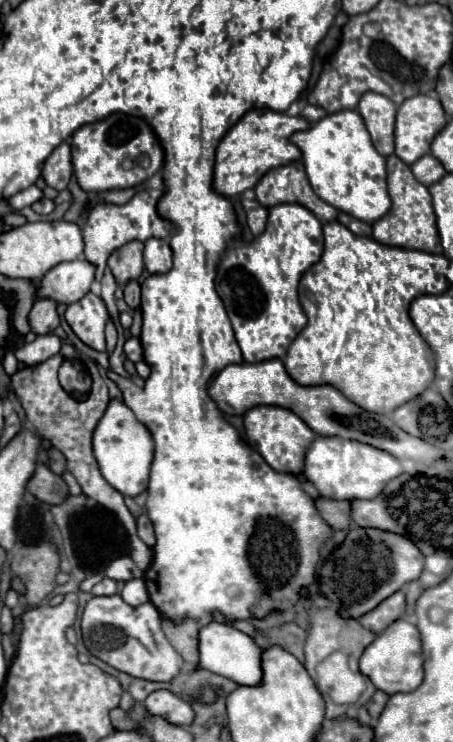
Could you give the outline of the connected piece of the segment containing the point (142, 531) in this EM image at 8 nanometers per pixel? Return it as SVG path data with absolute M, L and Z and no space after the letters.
M141 514L141 516L137 518L137 534L139 534L139 538L141 538L149 548L155 546L155 532L153 532L153 524L151 524L151 520L147 518L147 514Z

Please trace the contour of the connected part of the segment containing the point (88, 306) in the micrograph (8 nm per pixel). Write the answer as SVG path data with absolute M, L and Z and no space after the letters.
M89 292L79 302L69 304L65 312L65 320L83 344L91 346L93 350L107 352L105 346L107 308L99 296Z

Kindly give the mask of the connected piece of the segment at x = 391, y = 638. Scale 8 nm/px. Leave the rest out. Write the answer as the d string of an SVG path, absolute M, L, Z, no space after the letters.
M395 620L389 628L385 628L363 652L359 660L361 674L367 676L377 690L391 694L397 692L413 692L423 682L423 652L421 652L421 640L419 630L415 624L407 620Z

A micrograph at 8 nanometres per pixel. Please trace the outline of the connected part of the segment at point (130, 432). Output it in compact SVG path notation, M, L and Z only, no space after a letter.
M109 402L109 408L93 432L93 454L103 478L123 496L137 496L147 488L149 466L153 460L153 440L147 428L135 420L133 412L123 402Z

